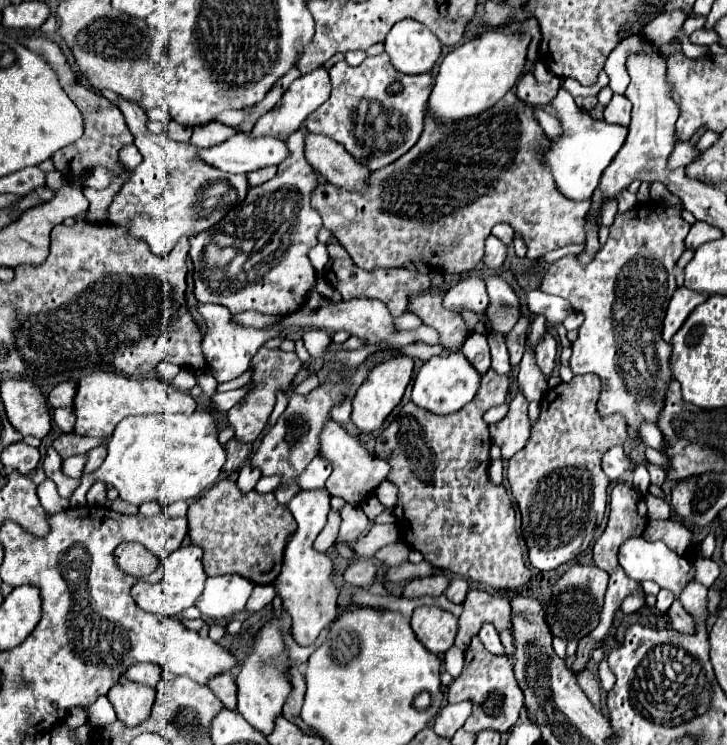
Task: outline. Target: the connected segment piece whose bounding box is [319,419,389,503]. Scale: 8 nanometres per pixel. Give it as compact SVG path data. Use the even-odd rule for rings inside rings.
M331 419L325 423L319 435L319 455L325 457L333 467L331 479L327 481L327 491L331 495L343 497L347 503L361 503L367 493L373 491L389 473L389 465L383 459L367 453L367 449L357 439L353 439L339 423Z

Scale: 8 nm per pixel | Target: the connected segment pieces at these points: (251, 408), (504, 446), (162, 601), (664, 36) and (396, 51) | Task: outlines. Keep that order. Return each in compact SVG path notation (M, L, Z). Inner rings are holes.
M261 347L257 351L257 355L253 357L253 389L249 391L249 395L245 399L241 399L233 409L229 409L227 412L227 418L231 427L235 429L235 439L241 441L241 443L253 443L261 431L265 429L267 425L267 419L273 411L273 405L275 405L275 393L279 389L287 389L295 375L303 369L303 363L293 355L293 353L285 353L281 349L265 349Z
M517 391L517 397L509 403L509 413L501 423L495 423L489 427L493 443L501 449L501 459L509 459L517 451L521 451L527 445L527 439L531 437L531 421L527 415L529 401L521 391Z
M187 545L187 547L179 547L177 551L173 551L167 561L165 561L165 577L159 581L159 585L151 585L151 583L135 583L131 589L131 597L135 599L135 603L149 613L157 613L163 617L175 617L179 615L183 609L195 605L195 599L203 593L203 585L205 585L205 571L203 571L203 549L195 547L195 545Z
M671 11L671 13L663 13L659 17L655 17L645 29L645 37L649 41L653 41L657 47L667 49L669 45L679 47L683 53L687 53L693 59L699 59L701 55L709 53L708 46L693 45L689 41L689 37L683 33L683 23L685 23L687 15L683 11ZM675 39L675 41L671 41Z
M405 19L389 31L385 39L385 53L401 73L419 75L431 71L431 67L437 63L441 43L425 25Z

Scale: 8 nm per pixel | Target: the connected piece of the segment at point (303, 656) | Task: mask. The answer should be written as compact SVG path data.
M329 628L324 629L320 635L318 636L317 640L314 644L303 647L298 645L292 638L291 635L285 633L283 636L284 642L286 646L289 648L289 657L291 660L297 663L306 663L313 651L317 649L319 646L323 644L323 641L327 639L327 635L329 634Z

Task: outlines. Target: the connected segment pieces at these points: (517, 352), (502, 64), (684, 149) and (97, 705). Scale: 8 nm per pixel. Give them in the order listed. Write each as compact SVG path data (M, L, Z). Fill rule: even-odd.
M521 317L515 327L505 335L505 343L507 343L507 351L509 351L509 361L511 365L517 365L523 357L523 347L525 347L525 329L529 325L527 317Z
M489 31L453 49L439 67L427 115L435 117L441 123L453 123L479 115L481 111L493 107L517 83L519 75L523 75L529 43L531 35L527 33Z
M701 129L691 141L683 143L683 141L677 141L675 145L675 151L671 153L671 159L669 159L669 169L677 169L677 167L687 167L691 161L695 161L699 157L699 153L695 151L695 143L697 139L703 135L705 129Z
M99 697L89 709L89 723L93 727L105 727L105 725L111 725L113 721L117 721L115 717L115 711L113 711L113 705L109 703L107 697Z

